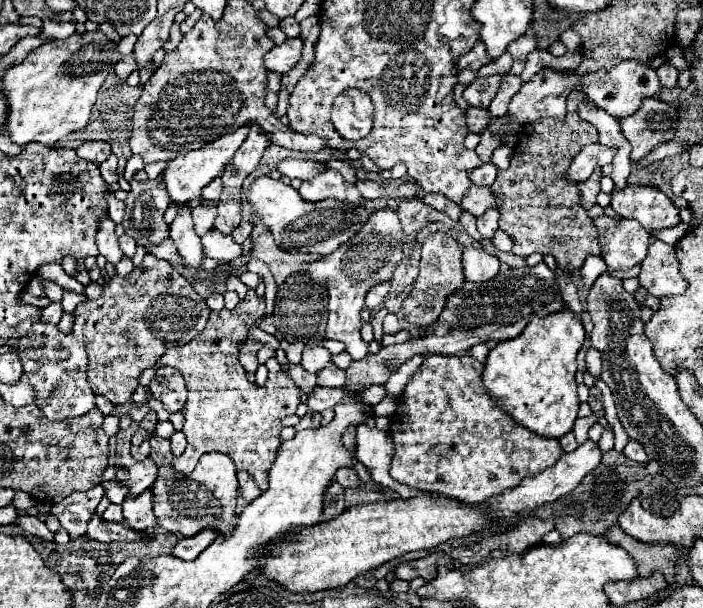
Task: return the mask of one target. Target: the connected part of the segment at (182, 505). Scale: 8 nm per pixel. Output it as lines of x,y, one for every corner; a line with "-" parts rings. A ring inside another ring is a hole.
153,437
151,441
151,461
157,465
157,481
153,483
155,517
157,525
177,537
191,537
203,529
217,529
223,537
235,527
235,499
237,499
237,477
231,459
225,453
207,453
199,459
197,467
189,475
175,473
171,467
171,445
169,439

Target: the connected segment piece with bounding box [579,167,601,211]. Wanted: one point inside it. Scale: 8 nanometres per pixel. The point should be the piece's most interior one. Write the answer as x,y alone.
589,189

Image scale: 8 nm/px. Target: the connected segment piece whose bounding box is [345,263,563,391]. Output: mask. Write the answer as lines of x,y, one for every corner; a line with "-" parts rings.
543,263
535,267
519,267
507,273
497,273
493,279
485,283
465,281
461,291
449,295
449,303
445,303
445,311
439,315
433,327
425,327
423,333
415,335
407,343
381,347
379,353
367,355
361,361
353,361
347,373
345,389
353,391
357,387
369,387
373,383
385,383
391,371
385,367
385,361
395,363
397,367
411,359
413,355
423,353
441,353
441,355
461,355
469,347
483,341
507,341
525,329
525,323
531,321
533,315
545,317
549,313
557,313
563,307
561,301
553,299
553,271

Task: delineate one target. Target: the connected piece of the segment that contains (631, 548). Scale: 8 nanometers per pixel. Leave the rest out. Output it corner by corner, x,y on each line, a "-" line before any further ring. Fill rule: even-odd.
619,525
611,527
605,531
605,539
617,547
623,547
635,561
637,565
637,575
639,577
649,577
651,571
661,571
667,579
667,583
673,583
673,573
675,573
675,545
665,545
665,543
641,543
633,539
631,535
625,535

